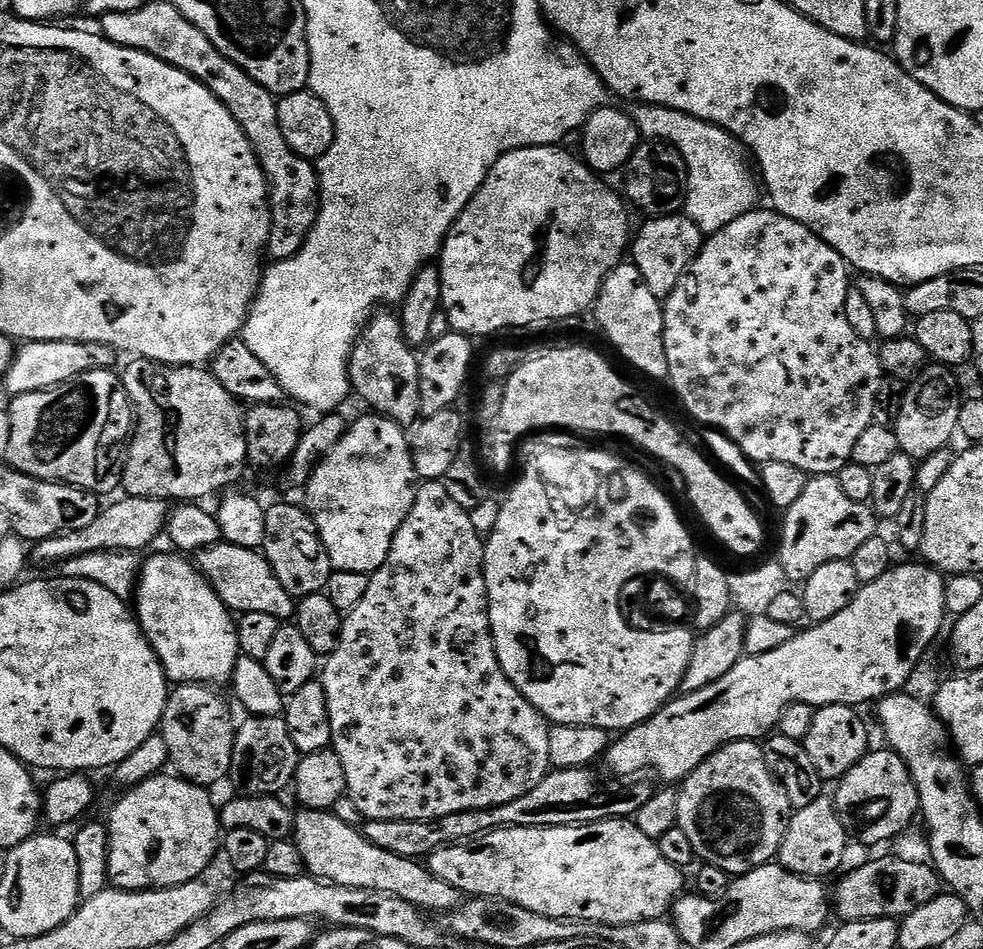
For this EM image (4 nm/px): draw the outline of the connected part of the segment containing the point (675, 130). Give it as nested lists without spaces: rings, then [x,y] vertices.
[[[640,102],[635,108],[634,119],[641,137],[664,140],[682,154],[688,167],[688,194],[684,198],[684,208],[701,232],[711,234],[722,230],[730,226],[734,218],[742,218],[742,214],[759,205],[756,203],[760,196],[762,200],[761,181],[750,163],[749,153],[735,136],[716,124],[664,105]]]

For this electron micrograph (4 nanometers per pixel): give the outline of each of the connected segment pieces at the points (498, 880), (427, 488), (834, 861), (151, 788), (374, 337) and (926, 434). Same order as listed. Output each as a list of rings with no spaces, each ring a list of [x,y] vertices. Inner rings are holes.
[[[628,818],[596,820],[593,824],[563,824],[549,828],[494,828],[491,832],[477,836],[475,840],[463,844],[449,844],[446,848],[434,850],[426,857],[426,863],[435,876],[442,878],[442,882],[450,882],[450,886],[454,886],[465,897],[489,896],[495,900],[526,906],[526,910],[534,910],[534,914],[546,914],[550,918],[559,920],[589,920],[592,924],[633,924],[643,920],[659,920],[669,915],[670,909],[685,891],[685,873],[670,862],[666,862],[666,858],[662,858],[659,843],[646,838],[646,834],[642,834],[642,830],[638,830],[638,826]]]
[[[423,481],[417,487],[410,514],[406,514],[402,526],[398,526],[398,534],[394,534],[386,562],[377,572],[371,573],[366,595],[362,597],[362,602],[358,602],[358,606],[354,606],[354,610],[344,616],[338,646],[323,661],[322,683],[326,690],[326,710],[330,710],[332,731],[330,747],[342,761],[342,770],[346,770],[347,799],[352,799],[353,806],[364,815],[365,821],[433,820],[446,818],[446,814],[483,812],[506,802],[514,802],[514,798],[522,798],[522,794],[530,794],[530,790],[534,790],[538,782],[547,778],[552,768],[549,721],[521,694],[514,682],[510,682],[498,662],[488,613],[484,545],[485,541],[478,534],[478,530],[474,530],[471,511],[458,506],[458,502],[450,498],[450,493],[441,481]]]
[[[821,798],[810,802],[810,806],[802,806],[793,811],[786,838],[782,838],[778,863],[795,876],[835,877],[845,867],[843,864],[848,856],[848,840],[850,841],[850,833],[836,813],[835,803],[831,799]]]
[[[161,774],[151,776],[146,782],[142,782],[137,788],[127,789],[123,793],[124,797],[112,808],[112,813],[106,817],[108,825],[108,837],[110,838],[110,866],[108,867],[108,879],[111,887],[119,888],[121,892],[146,892],[154,888],[177,888],[179,884],[188,884],[191,880],[200,880],[203,872],[212,864],[212,859],[218,856],[222,848],[222,829],[220,826],[220,814],[218,804],[212,801],[212,796],[207,787],[199,784],[192,784],[189,780],[181,778],[179,775]]]
[[[380,310],[364,327],[352,356],[348,360],[352,392],[369,404],[373,413],[389,416],[394,423],[412,426],[420,414],[420,362],[417,353],[404,340],[399,315],[392,310]]]
[[[935,362],[929,363],[925,368],[923,368],[917,376],[912,377],[910,383],[905,387],[904,397],[902,398],[902,410],[898,414],[898,418],[895,422],[896,437],[898,438],[898,446],[900,451],[906,453],[906,455],[911,456],[913,460],[919,462],[925,460],[930,454],[934,454],[942,448],[947,448],[953,442],[952,435],[955,437],[958,432],[958,414],[960,413],[960,406],[962,403],[962,395],[960,396],[960,384],[956,381],[957,373],[953,369],[949,368],[947,364],[938,364]]]

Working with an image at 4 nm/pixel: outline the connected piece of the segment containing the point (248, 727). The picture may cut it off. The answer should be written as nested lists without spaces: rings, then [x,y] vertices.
[[[283,715],[248,716],[236,729],[231,783],[236,783],[235,791],[245,796],[280,796],[283,788],[295,781],[301,755],[290,739]]]

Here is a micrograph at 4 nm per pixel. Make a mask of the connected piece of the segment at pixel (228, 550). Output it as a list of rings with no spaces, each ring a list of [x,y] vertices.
[[[221,542],[213,548],[195,553],[194,563],[200,573],[212,583],[212,589],[216,591],[218,598],[222,598],[229,612],[270,614],[282,622],[291,621],[295,617],[298,600],[282,586],[263,551]]]

